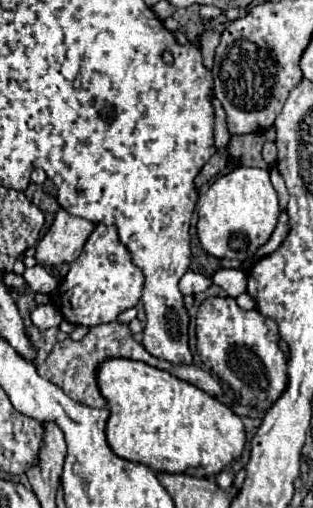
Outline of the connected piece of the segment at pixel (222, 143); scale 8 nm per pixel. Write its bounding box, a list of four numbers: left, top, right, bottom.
[210,97,230,151]

